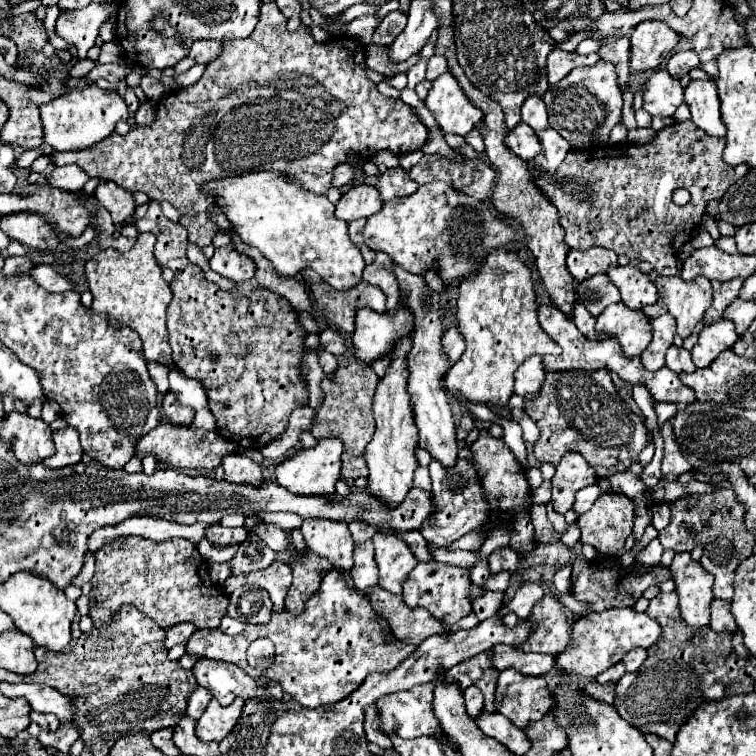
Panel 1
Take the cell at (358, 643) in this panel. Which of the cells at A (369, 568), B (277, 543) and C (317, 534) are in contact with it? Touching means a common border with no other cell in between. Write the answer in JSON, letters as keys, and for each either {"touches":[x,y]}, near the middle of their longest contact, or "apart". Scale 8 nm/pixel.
{"A":{"touches":[359,590]},"B":"apart","C":{"touches":[339,569]}}

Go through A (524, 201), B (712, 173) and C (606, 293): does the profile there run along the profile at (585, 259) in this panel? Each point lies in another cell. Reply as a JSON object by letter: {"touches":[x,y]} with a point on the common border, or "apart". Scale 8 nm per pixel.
{"A":{"touches":[567,267]},"B":{"touches":[598,246]},"C":{"touches":[591,276]}}

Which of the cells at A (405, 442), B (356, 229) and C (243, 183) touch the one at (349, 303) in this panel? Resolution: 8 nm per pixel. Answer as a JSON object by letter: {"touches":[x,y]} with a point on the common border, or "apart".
{"A":"apart","B":"apart","C":{"touches":[328,282]}}

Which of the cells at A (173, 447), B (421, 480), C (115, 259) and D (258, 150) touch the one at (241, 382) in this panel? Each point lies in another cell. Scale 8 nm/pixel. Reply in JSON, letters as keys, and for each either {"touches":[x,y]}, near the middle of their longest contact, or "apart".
{"A":{"touches":[226,439]},"B":"apart","C":{"touches":[166,326]},"D":{"touches":[186,230]}}

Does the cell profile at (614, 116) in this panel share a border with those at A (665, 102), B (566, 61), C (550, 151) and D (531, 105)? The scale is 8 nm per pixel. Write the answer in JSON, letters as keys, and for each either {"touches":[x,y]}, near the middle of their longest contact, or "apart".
{"A":"apart","B":{"touches":[573,70]},"C":{"touches":[558,133]},"D":{"touches":[546,111]}}

